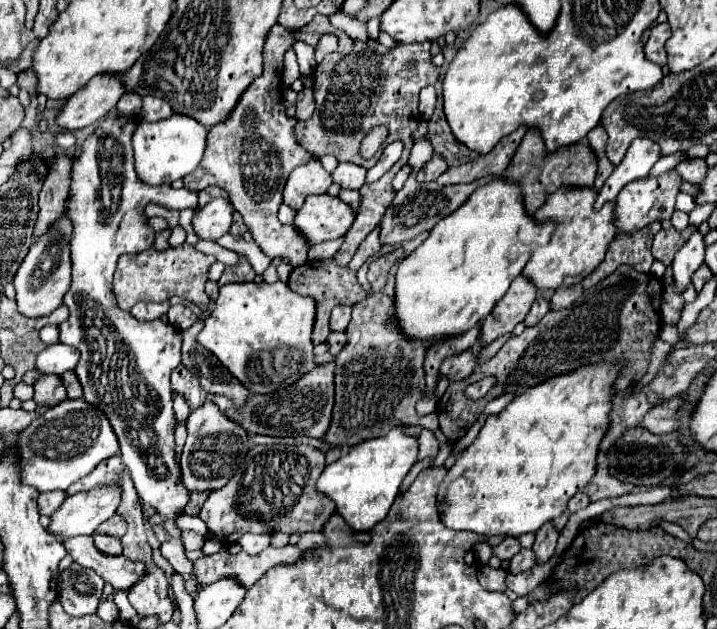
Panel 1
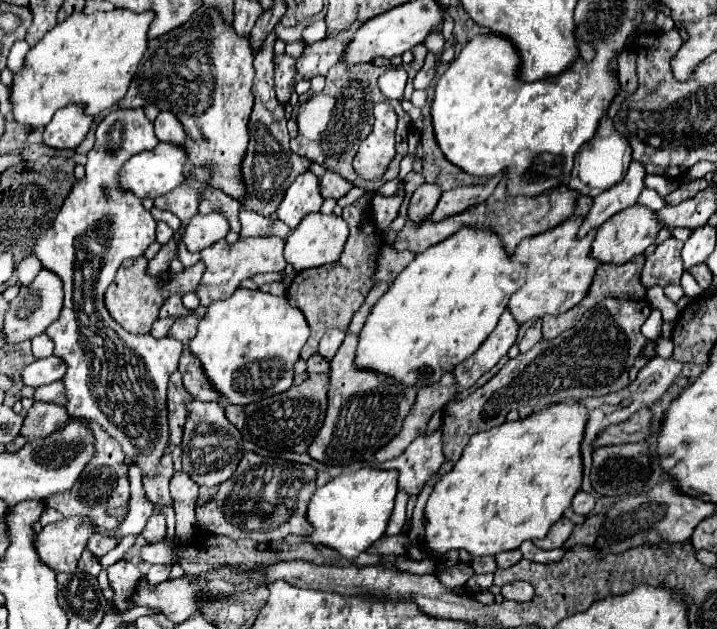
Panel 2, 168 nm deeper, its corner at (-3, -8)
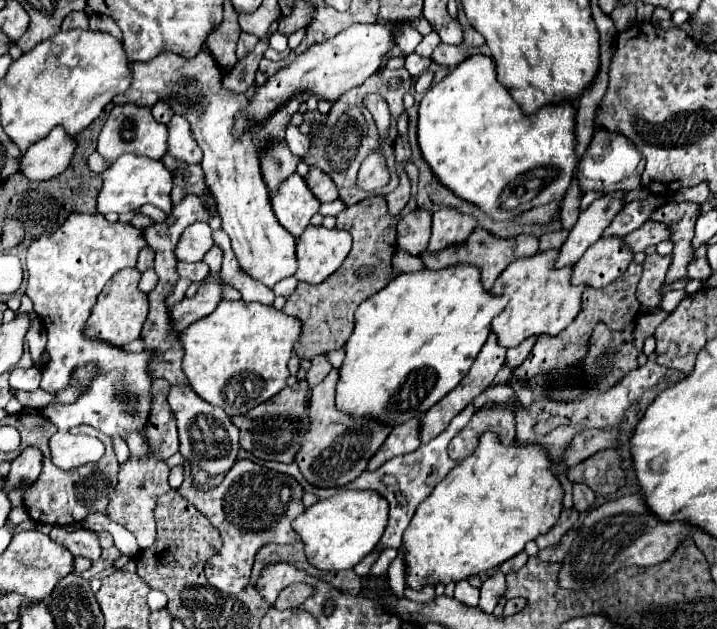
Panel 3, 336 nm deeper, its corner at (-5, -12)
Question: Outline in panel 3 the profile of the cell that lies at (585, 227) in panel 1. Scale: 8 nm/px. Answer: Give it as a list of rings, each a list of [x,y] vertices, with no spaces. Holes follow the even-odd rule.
[[[543,250],[543,252],[537,252],[535,256],[513,260],[495,280],[491,292],[509,294],[507,308],[491,322],[491,330],[499,336],[501,346],[513,348],[531,334],[533,336],[559,334],[581,312],[581,296],[587,286],[585,284],[573,286],[571,266],[555,268],[557,256],[559,256],[559,250]]]

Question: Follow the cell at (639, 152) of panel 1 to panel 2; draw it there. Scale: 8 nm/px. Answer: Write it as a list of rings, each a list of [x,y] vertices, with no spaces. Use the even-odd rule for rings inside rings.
[[[633,162],[629,166],[629,172],[625,174],[625,178],[621,182],[617,182],[613,188],[601,192],[599,196],[593,198],[591,210],[589,214],[583,218],[583,224],[577,232],[579,238],[583,238],[589,230],[599,228],[603,222],[607,222],[613,214],[633,206],[641,194],[643,186],[643,178],[645,178],[645,168],[641,168],[641,164]]]

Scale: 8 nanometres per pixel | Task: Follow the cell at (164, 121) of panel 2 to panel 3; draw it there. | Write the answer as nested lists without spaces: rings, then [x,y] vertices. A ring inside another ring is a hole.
[[[175,114],[169,124],[169,140],[167,140],[167,154],[175,160],[187,162],[187,164],[199,164],[201,162],[201,150],[197,142],[191,136],[191,128],[187,124],[187,118]]]

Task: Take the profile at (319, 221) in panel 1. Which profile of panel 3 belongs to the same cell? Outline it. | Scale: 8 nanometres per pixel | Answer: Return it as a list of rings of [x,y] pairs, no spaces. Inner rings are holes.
[[[309,224],[297,238],[297,272],[295,278],[319,284],[331,276],[351,250],[351,234],[345,230],[327,230]]]

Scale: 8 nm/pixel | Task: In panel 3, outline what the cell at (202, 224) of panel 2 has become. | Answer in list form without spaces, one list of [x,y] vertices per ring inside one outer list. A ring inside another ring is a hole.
[[[195,222],[187,226],[185,232],[181,234],[175,254],[177,254],[177,260],[183,260],[183,262],[199,262],[211,250],[211,246],[213,246],[213,236],[211,236],[209,224]]]

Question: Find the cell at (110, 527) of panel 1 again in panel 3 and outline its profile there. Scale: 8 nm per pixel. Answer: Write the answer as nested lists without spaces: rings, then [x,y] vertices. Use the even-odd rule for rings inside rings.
[[[55,526],[51,530],[51,538],[59,544],[63,544],[73,556],[85,556],[89,560],[99,560],[101,558],[101,546],[99,546],[99,540],[97,536],[91,532],[91,530],[77,530],[73,534],[69,532],[63,532],[63,528]]]

